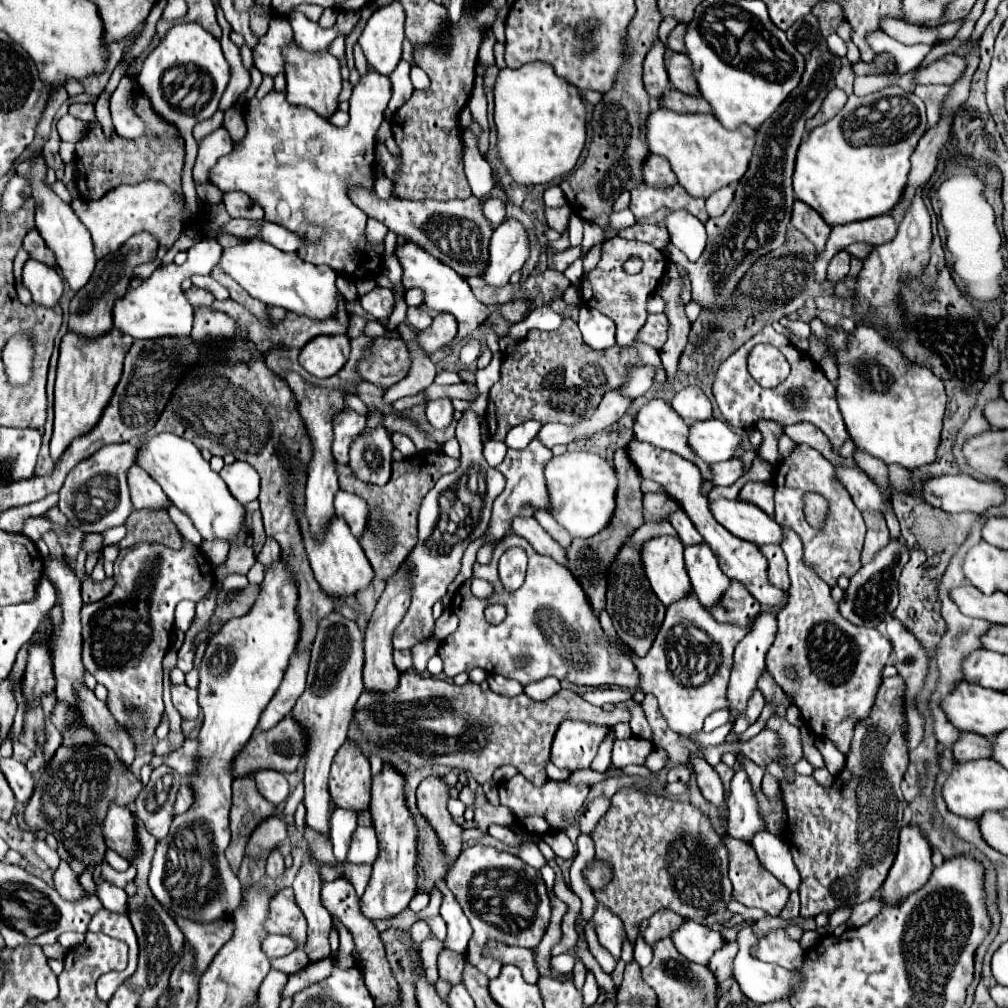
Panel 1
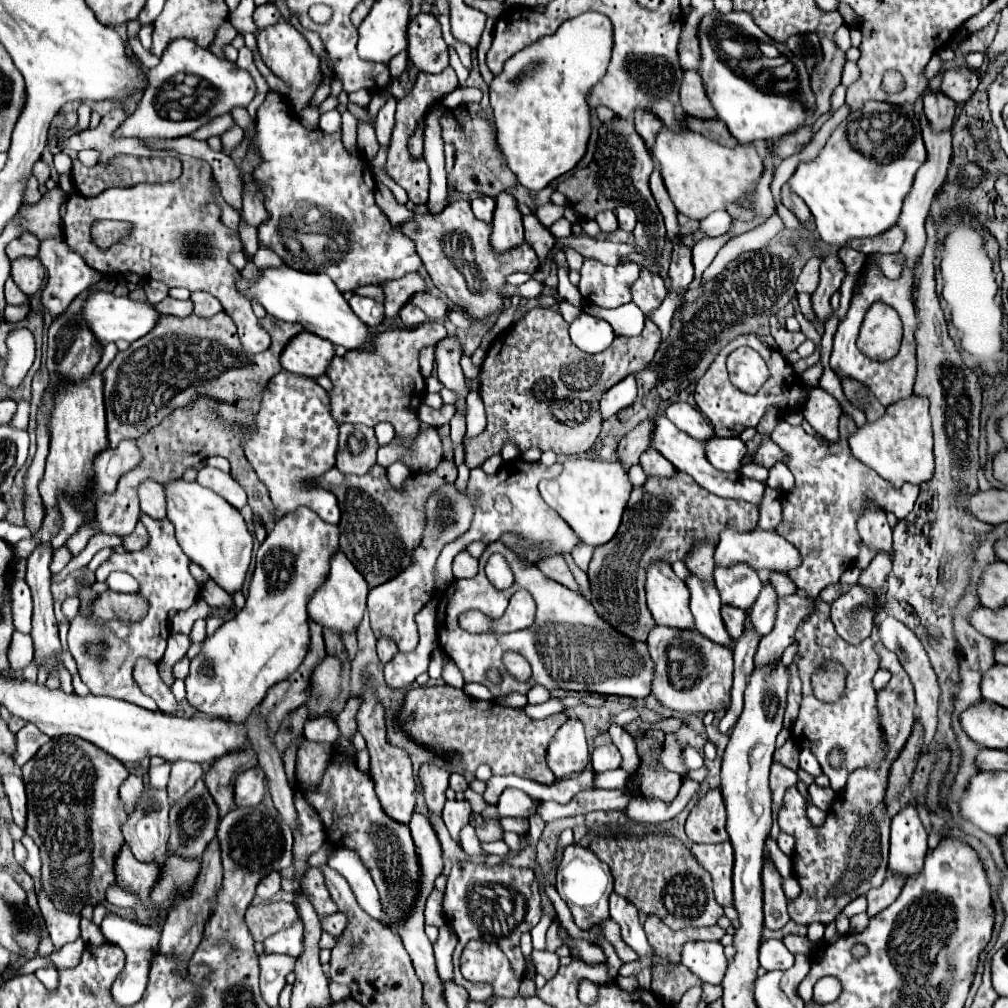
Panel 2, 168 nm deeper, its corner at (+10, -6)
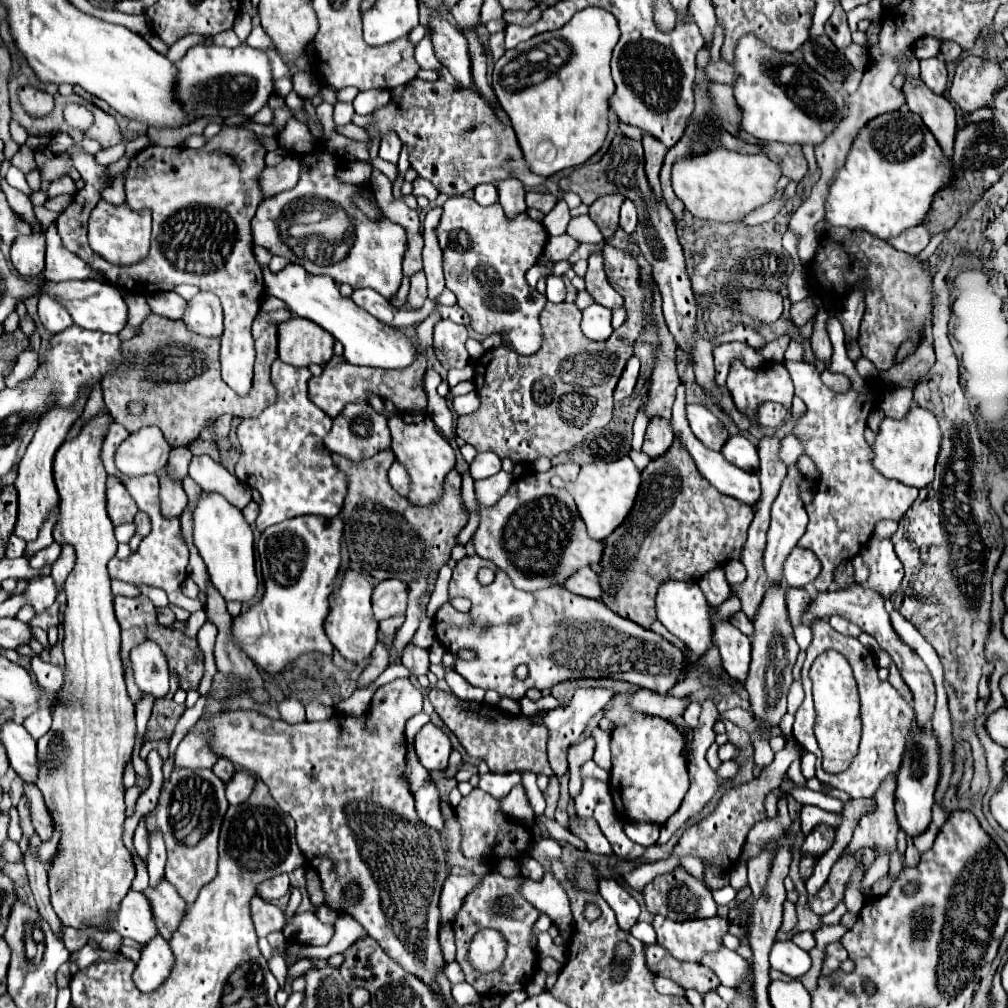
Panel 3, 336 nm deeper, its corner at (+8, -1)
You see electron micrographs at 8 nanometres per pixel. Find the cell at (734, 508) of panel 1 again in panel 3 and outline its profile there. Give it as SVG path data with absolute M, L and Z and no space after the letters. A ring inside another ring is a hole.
M794 546L784 562L784 580L788 586L806 586L820 572L820 560L810 550Z

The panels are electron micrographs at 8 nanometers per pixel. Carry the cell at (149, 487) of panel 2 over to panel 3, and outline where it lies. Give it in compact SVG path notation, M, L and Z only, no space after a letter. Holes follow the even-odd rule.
M168 468L160 472L160 512L164 518L180 516L186 508L186 492L182 490L182 482L168 474Z

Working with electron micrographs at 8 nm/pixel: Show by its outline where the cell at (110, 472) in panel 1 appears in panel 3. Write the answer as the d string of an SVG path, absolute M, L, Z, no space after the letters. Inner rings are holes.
M144 426L140 430L132 432L118 446L118 450L114 454L114 462L120 468L120 472L130 472L130 476L156 474L166 466L170 450L172 448L164 440L160 428Z

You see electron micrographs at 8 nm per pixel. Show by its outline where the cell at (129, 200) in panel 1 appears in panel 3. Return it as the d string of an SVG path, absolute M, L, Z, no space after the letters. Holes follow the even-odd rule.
M222 126L220 134L198 150L184 146L150 146L130 156L128 166L122 172L128 208L152 212L150 252L130 266L106 262L90 248L86 238L90 212L102 200L102 190L114 184L116 174L108 178L108 168L80 150L78 144L72 144L68 152L72 154L74 168L80 172L84 186L74 194L72 204L56 220L64 248L104 274L108 282L120 284L130 292L168 292L178 284L192 284L200 290L214 292L224 308L220 348L222 378L232 390L246 394L252 386L256 360L250 326L260 310L264 294L262 270L254 258L250 236L250 220L262 200L258 176L266 166L266 150L256 142L256 134L238 126Z

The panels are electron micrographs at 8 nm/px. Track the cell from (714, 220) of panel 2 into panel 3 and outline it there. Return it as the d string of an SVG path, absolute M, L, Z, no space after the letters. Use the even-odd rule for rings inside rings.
M778 198L778 200L774 200L774 202L768 202L768 204L756 208L752 214L744 216L742 224L746 224L746 226L758 226L758 224L764 224L764 222L772 220L772 218L782 210L782 206L784 206L784 200L782 200L782 198Z

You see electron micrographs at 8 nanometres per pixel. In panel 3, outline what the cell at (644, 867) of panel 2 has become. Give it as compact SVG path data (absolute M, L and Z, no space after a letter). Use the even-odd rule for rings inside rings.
M682 866L674 868L672 872L656 876L652 882L648 882L642 890L644 902L648 912L652 914L662 914L670 920L692 920L692 918L712 918L716 916L716 902L712 898L712 892L706 888L706 884L692 874L688 874ZM674 890L674 894L670 894Z

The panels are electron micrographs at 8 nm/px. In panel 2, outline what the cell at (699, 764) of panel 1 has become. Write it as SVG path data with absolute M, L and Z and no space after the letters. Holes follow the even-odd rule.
M720 789L708 791L690 811L686 835L694 843L722 843L730 839L726 835L726 807Z

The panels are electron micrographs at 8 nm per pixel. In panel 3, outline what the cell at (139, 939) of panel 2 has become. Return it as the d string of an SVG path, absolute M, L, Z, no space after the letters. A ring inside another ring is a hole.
M156 934L152 942L140 946L140 960L132 974L132 980L140 992L156 990L170 974L174 964L172 950L162 934Z

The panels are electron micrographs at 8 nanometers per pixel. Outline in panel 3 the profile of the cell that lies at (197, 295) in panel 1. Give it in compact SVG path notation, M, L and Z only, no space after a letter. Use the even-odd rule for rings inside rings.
M156 292L156 294L150 294L148 296L148 304L150 304L150 310L154 314L160 314L160 316L166 316L166 318L172 318L172 320L178 320L184 316L184 310L186 310L186 300L182 296L178 296L176 292Z

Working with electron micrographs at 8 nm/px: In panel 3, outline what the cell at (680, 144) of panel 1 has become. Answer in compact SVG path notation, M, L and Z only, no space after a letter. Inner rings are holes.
M718 146L716 150L704 154L682 156L672 166L672 188L676 196L684 202L686 210L692 212L696 218L716 220L716 222L738 222L754 208L766 204L776 192L774 184L778 182L778 178L780 178L780 168L774 162L770 162L766 154L740 154L740 152L726 150L724 146Z

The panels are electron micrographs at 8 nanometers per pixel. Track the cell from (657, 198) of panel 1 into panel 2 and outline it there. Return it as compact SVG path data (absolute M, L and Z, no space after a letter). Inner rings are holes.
M618 207L616 215L618 215L620 229L626 231L626 233L632 233L634 227L636 227L636 215L634 215L634 211L630 207Z

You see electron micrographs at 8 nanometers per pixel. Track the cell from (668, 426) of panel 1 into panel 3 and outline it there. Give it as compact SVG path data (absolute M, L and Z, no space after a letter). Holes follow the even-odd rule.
M680 388L678 392L680 392L680 396L678 396L676 402L674 402L672 420L670 420L676 442L692 456L692 460L694 460L698 472L700 472L718 492L722 492L722 494L726 494L726 496L732 496L732 498L736 498L736 500L742 500L742 502L754 506L754 504L758 502L758 498L760 498L760 482L758 482L758 476L756 476L754 472L746 472L746 470L742 470L742 468L736 468L736 466L730 464L728 460L724 460L724 456L722 456L720 452L710 450L710 448L704 448L704 444L692 434L692 430L690 430L690 426L688 426L688 420L686 420L686 412L684 412L684 408L686 408L684 388Z

